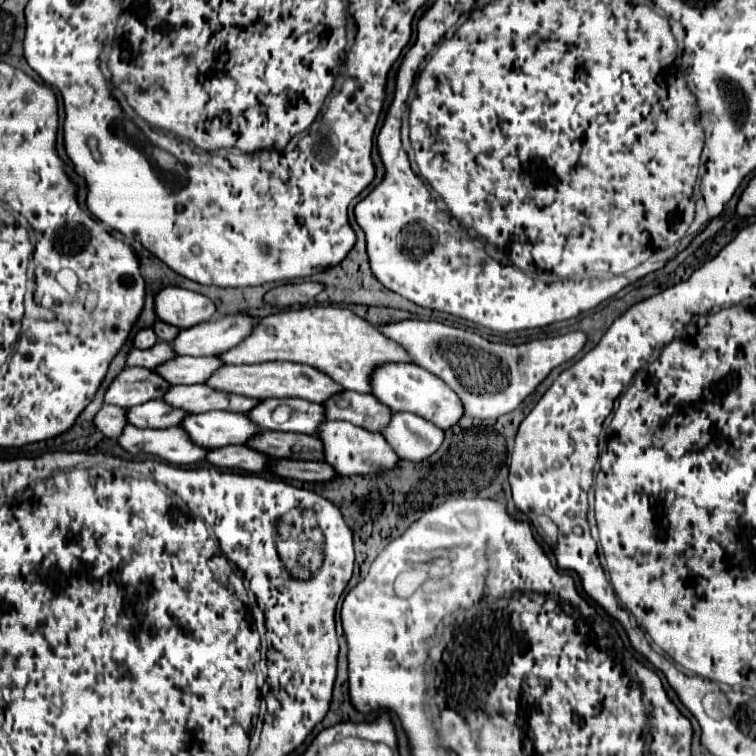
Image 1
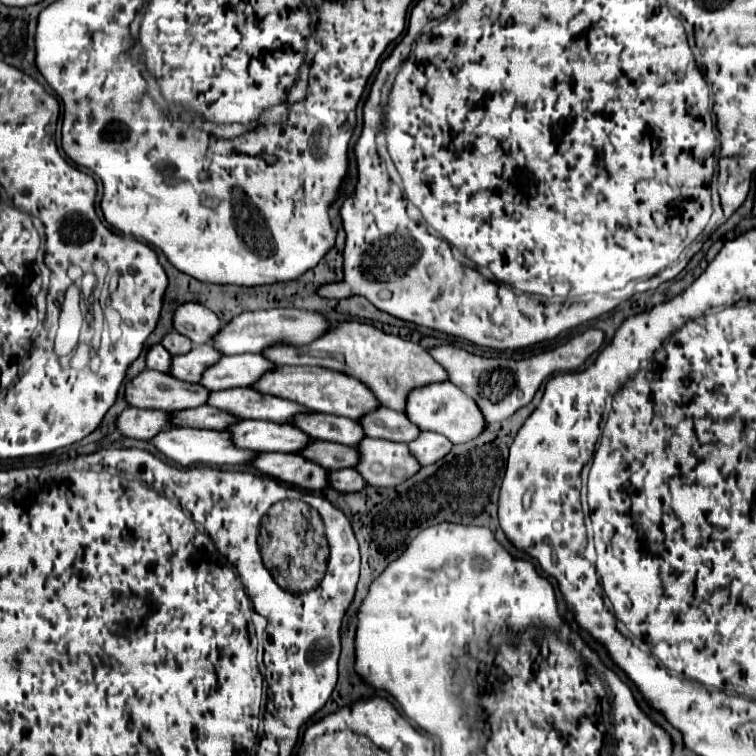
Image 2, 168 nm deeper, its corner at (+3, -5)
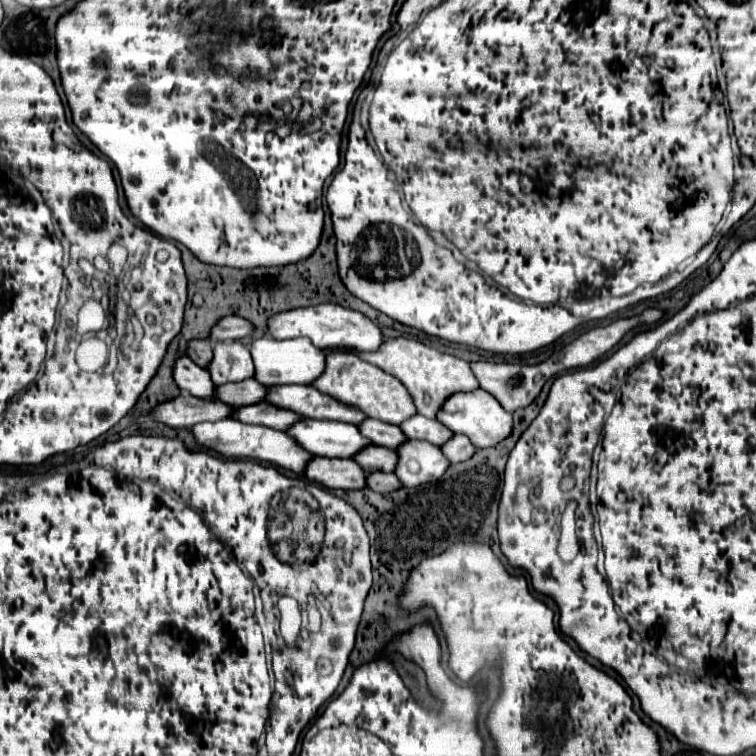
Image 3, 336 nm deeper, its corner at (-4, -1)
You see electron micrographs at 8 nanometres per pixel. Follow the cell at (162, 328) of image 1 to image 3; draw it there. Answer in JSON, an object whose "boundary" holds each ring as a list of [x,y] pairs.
{"boundary":[[[193,338],[187,346],[187,356],[199,364],[199,366],[207,366],[207,362],[211,360],[211,342],[207,340],[199,340],[199,338]]]}

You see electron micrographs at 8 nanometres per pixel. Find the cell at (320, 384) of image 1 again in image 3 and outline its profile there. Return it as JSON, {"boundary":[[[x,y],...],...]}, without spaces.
{"boundary":[[[329,354],[325,358],[323,374],[317,380],[313,380],[311,386],[343,404],[363,410],[363,414],[369,418],[375,418],[387,424],[399,424],[407,420],[411,414],[415,414],[411,396],[407,394],[407,390],[397,378],[385,374],[381,368],[375,368],[373,364],[359,360],[353,354]]]}

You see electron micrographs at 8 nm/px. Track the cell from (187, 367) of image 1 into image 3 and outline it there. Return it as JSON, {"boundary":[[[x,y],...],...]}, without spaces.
{"boundary":[[[259,338],[251,344],[251,356],[255,364],[253,378],[265,386],[271,384],[307,384],[311,378],[317,378],[323,372],[325,354],[311,346],[307,338],[295,340],[273,340],[273,338]]]}

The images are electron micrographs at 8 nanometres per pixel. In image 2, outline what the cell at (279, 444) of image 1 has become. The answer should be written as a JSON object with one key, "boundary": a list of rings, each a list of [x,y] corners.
{"boundary":[[[316,440],[308,448],[300,452],[304,458],[324,466],[326,470],[340,470],[340,468],[356,468],[356,462],[360,462],[360,454],[352,446],[336,444],[336,442],[324,442]]]}

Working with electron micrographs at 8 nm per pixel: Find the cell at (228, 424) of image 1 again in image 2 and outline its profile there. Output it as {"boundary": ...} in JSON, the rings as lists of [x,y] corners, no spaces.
{"boundary":[[[240,420],[230,428],[230,432],[238,448],[248,448],[256,452],[294,454],[296,450],[304,450],[308,442],[314,442],[312,436],[302,434],[296,426],[276,422]]]}

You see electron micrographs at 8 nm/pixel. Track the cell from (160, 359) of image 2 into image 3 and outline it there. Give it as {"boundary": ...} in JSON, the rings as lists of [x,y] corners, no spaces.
{"boundary":[[[179,356],[173,364],[173,380],[175,384],[189,392],[195,394],[197,398],[213,398],[213,382],[207,370],[199,368],[191,358]]]}

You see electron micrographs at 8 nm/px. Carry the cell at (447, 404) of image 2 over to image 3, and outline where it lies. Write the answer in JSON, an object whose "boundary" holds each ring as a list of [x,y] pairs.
{"boundary":[[[477,388],[477,390],[471,390],[471,392],[457,392],[457,394],[451,394],[445,404],[441,406],[439,414],[437,414],[437,420],[447,426],[449,430],[453,432],[459,432],[459,434],[465,434],[475,448],[489,448],[489,446],[495,446],[497,442],[501,442],[503,438],[509,436],[511,428],[513,428],[513,418],[509,412],[505,412],[499,402],[487,394],[485,390]]]}

